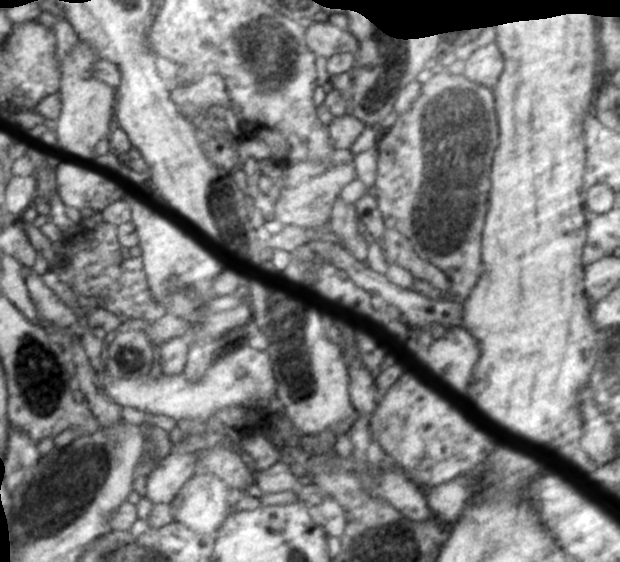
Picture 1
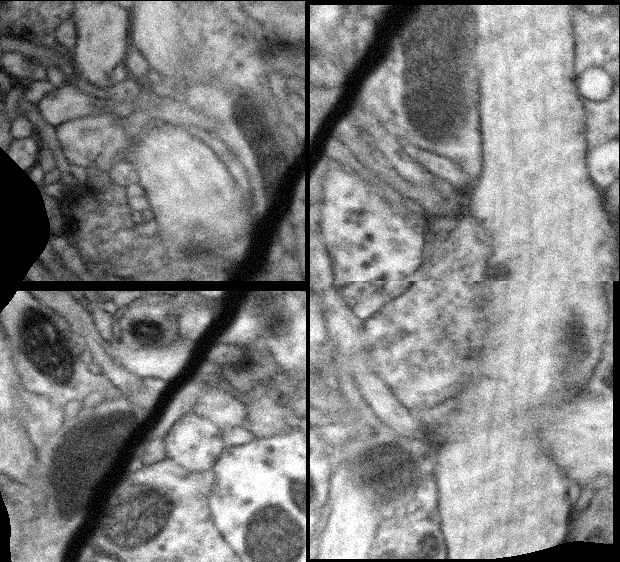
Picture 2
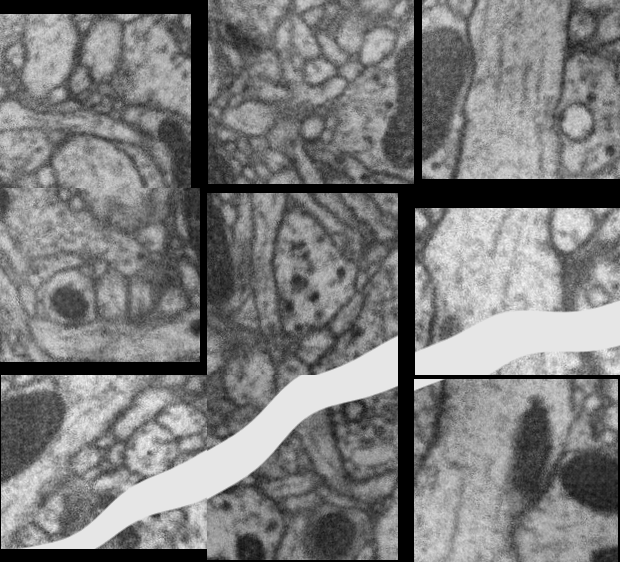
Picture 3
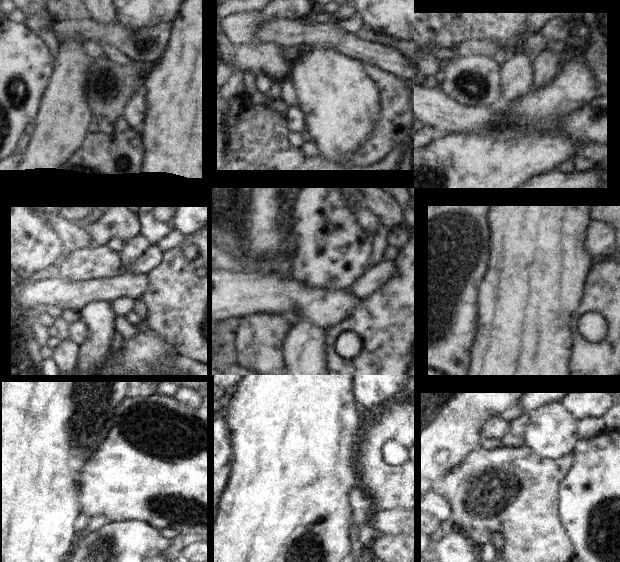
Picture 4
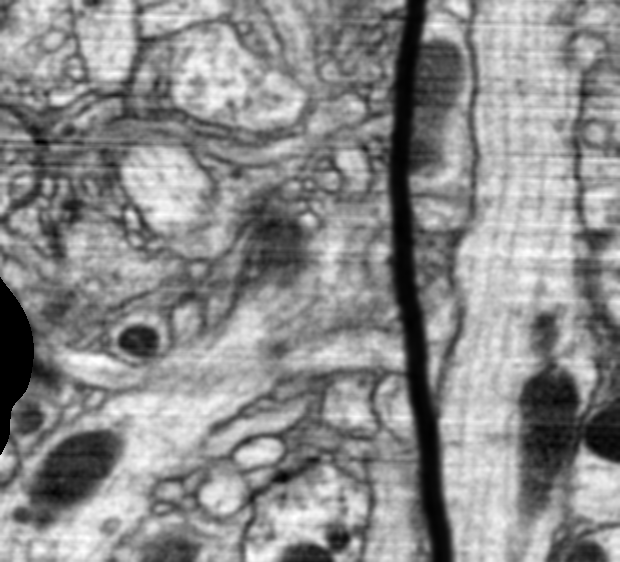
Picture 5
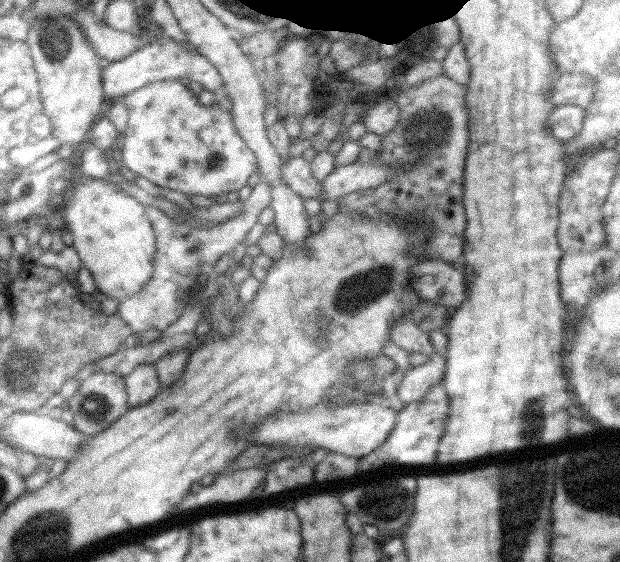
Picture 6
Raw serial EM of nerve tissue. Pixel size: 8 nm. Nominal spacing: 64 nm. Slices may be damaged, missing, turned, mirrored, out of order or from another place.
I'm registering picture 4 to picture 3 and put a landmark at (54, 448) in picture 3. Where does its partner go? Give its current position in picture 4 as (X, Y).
(455, 414)

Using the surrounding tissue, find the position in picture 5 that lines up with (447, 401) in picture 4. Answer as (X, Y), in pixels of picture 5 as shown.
(108, 472)

